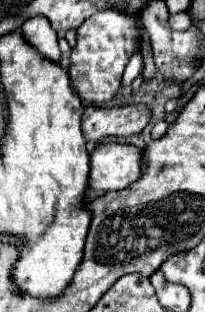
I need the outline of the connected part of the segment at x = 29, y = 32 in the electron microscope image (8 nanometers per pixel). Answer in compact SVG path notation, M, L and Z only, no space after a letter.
M35 16L35 18L27 20L21 26L21 34L27 40L27 44L31 44L41 56L45 56L47 60L59 62L61 50L59 50L59 44L57 44L57 34L49 26L45 16Z

